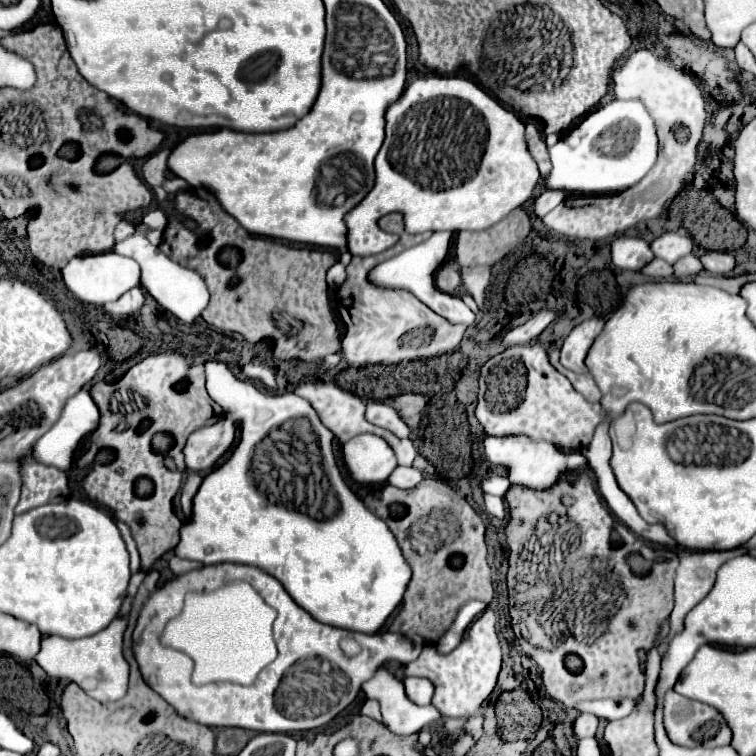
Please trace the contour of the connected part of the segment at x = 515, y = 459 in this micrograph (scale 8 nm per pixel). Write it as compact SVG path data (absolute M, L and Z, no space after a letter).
M527 435L517 437L485 437L482 442L483 454L486 459L495 464L507 467L511 485L521 485L529 489L541 491L541 487L553 487L563 473L577 473L587 469L587 459L581 453L563 453L549 442L535 441Z

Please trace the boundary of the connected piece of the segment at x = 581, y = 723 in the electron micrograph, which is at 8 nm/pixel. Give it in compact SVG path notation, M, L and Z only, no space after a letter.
M581 713L575 723L573 723L573 733L577 739L583 739L583 737L593 737L595 731L597 731L597 717L591 715L591 713Z

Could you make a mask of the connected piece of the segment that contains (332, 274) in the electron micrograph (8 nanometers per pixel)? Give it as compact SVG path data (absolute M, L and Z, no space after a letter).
M338 261L328 270L326 281L328 286L336 292L345 281L346 276L345 266Z

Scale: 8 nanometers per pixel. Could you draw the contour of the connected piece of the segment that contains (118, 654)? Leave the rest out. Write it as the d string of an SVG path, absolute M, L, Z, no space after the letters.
M117 617L109 627L99 631L97 635L83 639L65 639L65 637L45 637L41 641L41 651L35 661L45 669L45 673L53 679L75 681L89 697L99 703L119 701L127 693L129 665L123 657L123 633L127 629L127 617Z

